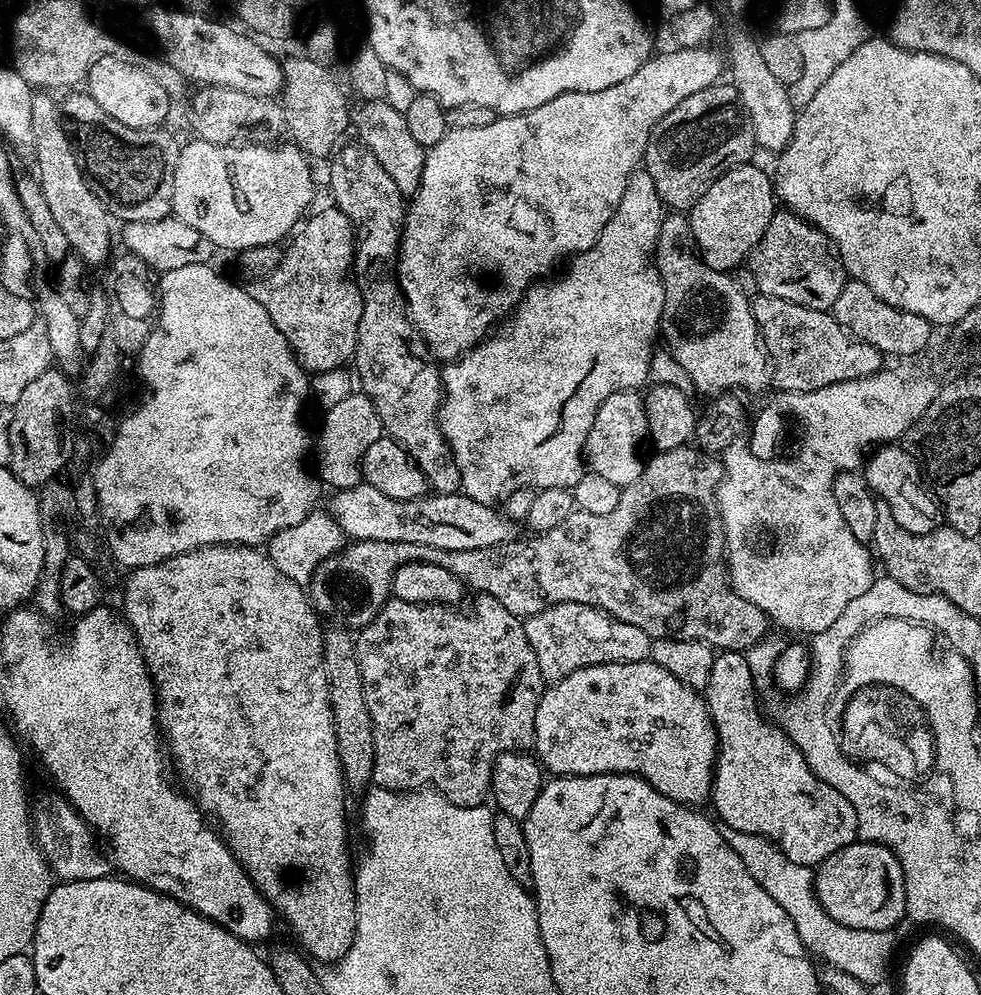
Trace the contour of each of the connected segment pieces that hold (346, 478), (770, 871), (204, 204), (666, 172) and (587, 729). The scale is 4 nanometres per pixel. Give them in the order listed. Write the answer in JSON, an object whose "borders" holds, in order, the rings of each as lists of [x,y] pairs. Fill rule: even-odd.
{"borders":[[[[353,394],[342,398],[330,406],[323,413],[324,421],[320,424],[320,441],[315,441],[314,456],[316,452],[316,468],[319,479],[324,480],[332,487],[332,490],[353,488],[361,483],[362,473],[360,463],[366,454],[366,450],[384,432],[382,422],[370,402],[370,398],[363,394]],[[320,471],[320,472],[319,472]],[[324,479],[324,480],[323,480]]],[[[729,831],[726,839],[742,858],[746,870],[750,870],[758,886],[762,886],[762,890],[766,890],[766,894],[770,894],[770,898],[774,898],[774,902],[778,902],[778,906],[790,914],[790,920],[794,922],[798,936],[802,938],[809,953],[817,957],[820,955],[828,966],[845,972],[848,968],[848,932],[844,932],[846,926],[836,924],[834,918],[822,910],[816,897],[813,869],[807,864],[790,862],[790,858],[786,858],[786,854],[782,854],[782,850],[764,836]]],[[[192,138],[185,148],[183,145],[177,151],[171,211],[190,230],[205,236],[217,249],[229,248],[232,254],[250,246],[279,245],[309,211],[308,203],[312,200],[312,168],[308,165],[311,163],[295,144],[285,142],[271,148],[268,144],[236,143]]],[[[720,82],[706,90],[698,90],[698,94],[690,94],[690,98],[686,98],[682,102],[678,102],[678,106],[674,106],[674,110],[670,110],[664,117],[654,126],[654,130],[650,134],[650,138],[646,142],[646,150],[644,151],[644,159],[642,161],[643,171],[650,174],[650,178],[654,178],[654,190],[658,194],[660,203],[672,210],[688,210],[695,204],[696,199],[707,190],[719,176],[726,174],[730,169],[736,168],[739,164],[749,163],[753,159],[752,151],[757,151],[758,145],[754,138],[754,130],[752,123],[748,120],[748,115],[744,113],[744,109],[740,107],[739,100],[736,99],[736,89],[727,83]]],[[[650,658],[620,664],[591,664],[582,670],[574,670],[574,674],[566,674],[566,678],[549,683],[545,687],[538,702],[538,710],[534,714],[534,755],[549,773],[552,771],[553,777],[593,776],[594,774],[640,776],[646,782],[650,782],[650,786],[654,786],[658,794],[666,794],[666,798],[679,804],[700,806],[703,800],[705,803],[711,797],[717,751],[716,728],[712,724],[712,715],[708,712],[707,699],[697,689],[686,686],[674,674],[670,674],[670,670],[666,670]]]]}

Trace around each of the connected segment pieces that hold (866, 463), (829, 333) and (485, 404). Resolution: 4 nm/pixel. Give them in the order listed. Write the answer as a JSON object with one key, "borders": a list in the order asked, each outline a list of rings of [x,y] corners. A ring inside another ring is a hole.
{"borders":[[[[896,442],[879,445],[863,461],[862,475],[872,495],[877,500],[886,501],[888,508],[894,514],[894,522],[898,522],[902,530],[915,536],[925,536],[936,531],[942,520],[942,512],[933,493],[929,491],[922,479],[922,468],[917,457],[907,447],[899,448],[900,446]]],[[[763,294],[751,297],[750,303],[763,349],[770,357],[771,371],[776,371],[777,382],[788,392],[809,392],[822,386],[830,386],[834,382],[863,380],[866,377],[866,366],[882,366],[882,354],[874,350],[874,346],[863,344],[861,340],[849,334],[834,319],[831,311],[819,312],[813,308],[803,308],[794,302],[786,302],[786,298]]],[[[621,201],[618,202],[614,214],[606,222],[598,239],[585,252],[578,252],[571,257],[567,261],[568,269],[557,280],[549,279],[547,282],[533,284],[511,309],[507,319],[491,335],[475,344],[469,352],[465,352],[457,360],[443,365],[440,373],[442,399],[438,417],[440,432],[446,438],[448,449],[452,451],[452,458],[460,471],[460,492],[474,498],[474,502],[496,506],[519,488],[535,488],[537,490],[542,488],[570,490],[573,488],[578,482],[578,478],[582,478],[582,474],[586,471],[584,443],[590,434],[590,426],[594,426],[594,414],[598,414],[602,402],[606,402],[606,398],[610,398],[610,394],[629,391],[630,386],[640,386],[636,384],[642,383],[644,379],[646,381],[649,379],[652,350],[658,344],[660,319],[664,305],[664,287],[654,259],[656,240],[632,240],[632,244],[628,244],[628,236],[624,236],[624,220],[620,220],[620,216],[628,216],[628,212],[624,212],[624,203]]]]}

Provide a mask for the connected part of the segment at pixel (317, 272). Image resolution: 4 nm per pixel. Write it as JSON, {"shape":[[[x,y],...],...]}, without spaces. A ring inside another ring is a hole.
{"shape":[[[335,206],[314,212],[287,241],[288,249],[283,249],[276,269],[246,288],[254,302],[270,314],[270,322],[278,326],[308,374],[344,368],[356,355],[358,322],[362,322],[362,294],[354,279],[352,223]]]}

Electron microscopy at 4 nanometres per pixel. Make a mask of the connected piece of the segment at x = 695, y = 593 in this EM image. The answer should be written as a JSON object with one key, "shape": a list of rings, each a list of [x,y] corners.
{"shape":[[[685,446],[683,448],[666,450],[665,452],[656,452],[653,457],[652,461],[649,459],[647,463],[645,463],[644,469],[638,474],[638,478],[634,478],[634,482],[623,485],[618,506],[611,514],[586,514],[579,510],[573,510],[570,514],[570,518],[566,518],[566,522],[562,522],[562,526],[554,526],[554,530],[550,530],[549,532],[529,535],[527,537],[529,540],[517,538],[505,544],[490,546],[489,548],[479,548],[478,550],[450,550],[449,552],[446,550],[438,550],[434,546],[418,546],[410,542],[358,540],[345,543],[344,547],[341,548],[339,552],[335,552],[330,558],[323,560],[314,570],[310,581],[310,599],[312,606],[321,617],[327,618],[327,616],[329,616],[332,620],[341,620],[339,623],[343,625],[345,629],[362,629],[379,614],[382,610],[382,606],[392,596],[392,579],[396,571],[404,564],[411,564],[413,560],[423,560],[425,564],[437,564],[446,570],[457,573],[469,589],[477,588],[475,590],[477,593],[492,596],[498,602],[502,602],[502,606],[506,606],[506,610],[510,610],[515,616],[521,618],[532,616],[534,613],[540,612],[544,608],[549,608],[551,604],[574,602],[575,604],[585,604],[591,608],[598,608],[601,612],[607,612],[608,615],[613,616],[615,620],[620,620],[623,624],[632,624],[638,630],[642,630],[646,635],[653,638],[663,638],[665,640],[701,640],[702,642],[711,644],[713,649],[716,650],[750,650],[759,640],[765,639],[765,637],[769,635],[768,628],[770,629],[770,621],[768,615],[758,606],[754,606],[754,602],[746,602],[746,598],[742,598],[738,595],[738,593],[732,589],[731,584],[722,582],[721,573],[719,576],[719,574],[712,569],[714,489],[719,480],[724,476],[723,463],[718,462],[715,455],[705,455],[705,453],[696,446]]]}

